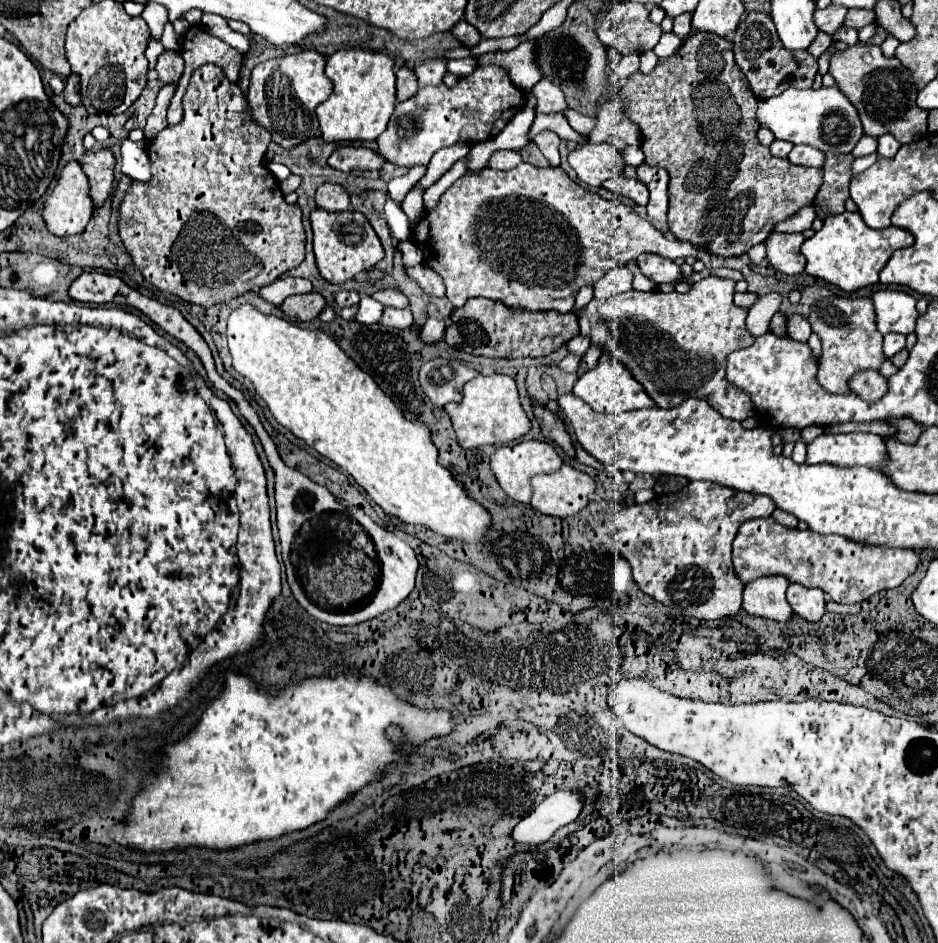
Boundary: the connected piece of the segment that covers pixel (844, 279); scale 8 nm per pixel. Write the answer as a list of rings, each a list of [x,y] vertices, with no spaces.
[[[843,212],[837,216],[829,216],[825,220],[823,228],[815,232],[813,238],[805,240],[801,246],[803,256],[807,258],[805,272],[821,278],[845,292],[855,292],[859,288],[871,286],[879,282],[879,272],[883,264],[891,258],[893,250],[907,248],[913,244],[913,234],[901,228],[885,228],[885,230],[873,230],[869,228],[859,212]]]

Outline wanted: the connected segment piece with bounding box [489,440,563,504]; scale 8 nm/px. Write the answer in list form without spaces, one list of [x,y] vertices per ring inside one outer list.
[[[529,440],[529,442],[519,442],[515,446],[501,446],[497,448],[493,454],[491,454],[491,472],[493,476],[497,478],[499,486],[505,490],[505,494],[517,502],[523,502],[523,504],[529,504],[531,500],[531,476],[537,476],[537,474],[551,474],[555,470],[561,468],[563,460],[559,458],[559,454],[555,452],[555,448],[547,442],[535,442],[535,440]]]

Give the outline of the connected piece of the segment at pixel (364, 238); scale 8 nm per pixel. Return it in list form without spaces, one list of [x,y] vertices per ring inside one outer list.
[[[315,208],[311,212],[313,226],[313,250],[321,276],[331,284],[343,284],[355,278],[359,272],[373,268],[383,258],[383,246],[361,212],[327,212]]]

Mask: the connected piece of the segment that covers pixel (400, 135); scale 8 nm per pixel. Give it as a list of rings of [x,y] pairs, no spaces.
[[[477,64],[477,68],[473,70],[473,74],[459,78],[457,84],[453,88],[447,86],[423,86],[417,90],[415,96],[411,96],[405,102],[399,102],[387,130],[377,138],[379,144],[379,154],[397,166],[405,166],[405,168],[415,168],[415,166],[427,166],[431,156],[445,146],[453,146],[457,142],[467,142],[467,144],[477,144],[483,140],[489,140],[493,136],[497,136],[505,124],[509,124],[509,120],[525,106],[525,94],[519,92],[519,88],[511,82],[509,74],[497,66],[497,64]]]

